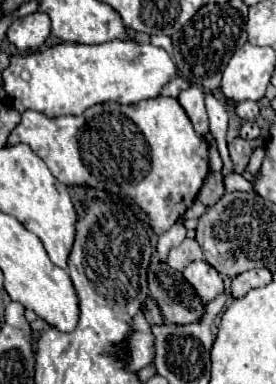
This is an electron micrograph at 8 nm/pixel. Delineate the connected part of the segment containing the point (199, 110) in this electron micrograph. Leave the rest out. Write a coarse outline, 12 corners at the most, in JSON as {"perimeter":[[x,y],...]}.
{"perimeter":[[189,86],[179,94],[193,128],[209,132],[203,88]]}

